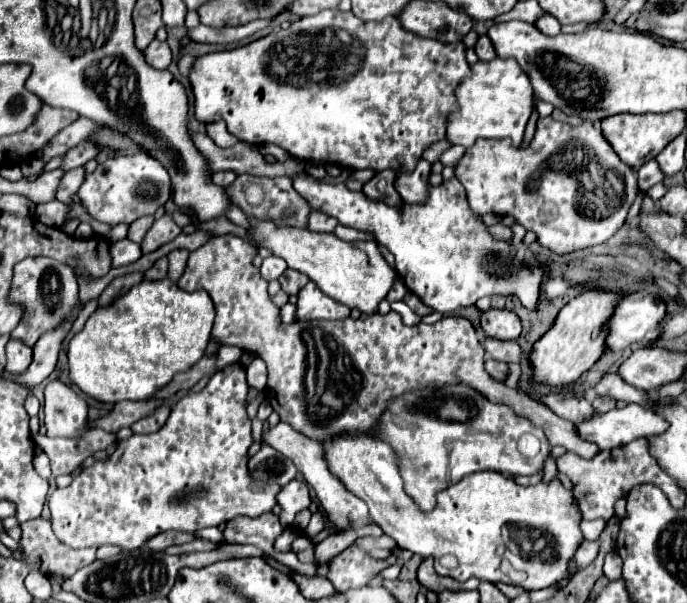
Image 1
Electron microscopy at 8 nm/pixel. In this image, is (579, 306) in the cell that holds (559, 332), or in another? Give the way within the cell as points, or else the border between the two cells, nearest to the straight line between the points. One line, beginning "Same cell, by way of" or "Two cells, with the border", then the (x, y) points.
Same cell, by way of (559, 329)

